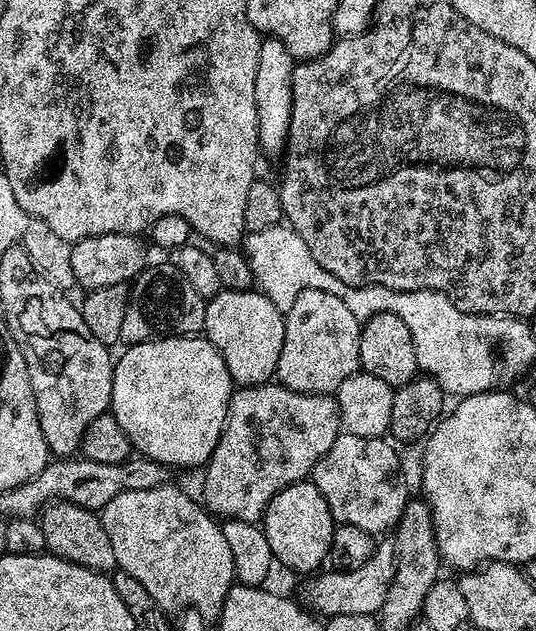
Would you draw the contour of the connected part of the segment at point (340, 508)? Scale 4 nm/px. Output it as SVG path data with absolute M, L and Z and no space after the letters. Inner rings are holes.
M340 432L333 447L321 455L309 480L317 487L317 491L321 491L331 518L336 523L361 527L361 531L372 535L383 535L379 533L386 529L394 530L398 526L409 494L403 482L403 465L394 447L390 440L383 437L362 437Z

